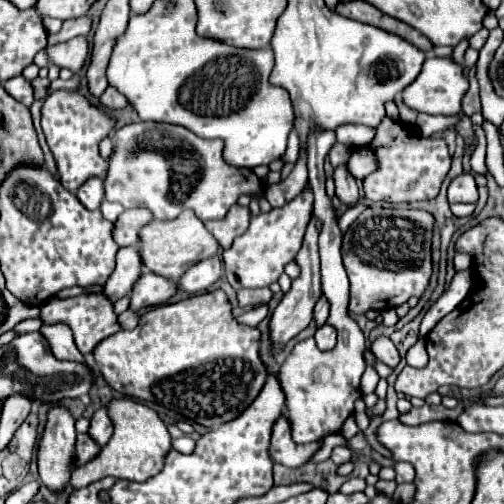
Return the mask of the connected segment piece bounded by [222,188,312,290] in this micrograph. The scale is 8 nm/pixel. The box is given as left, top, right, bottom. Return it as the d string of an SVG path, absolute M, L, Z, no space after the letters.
M304 188L302 194L288 202L286 206L274 208L268 214L252 218L250 228L234 240L232 248L224 250L222 254L224 272L230 286L234 290L242 290L242 288L262 288L276 282L284 272L284 266L296 258L310 216L312 216L312 190Z

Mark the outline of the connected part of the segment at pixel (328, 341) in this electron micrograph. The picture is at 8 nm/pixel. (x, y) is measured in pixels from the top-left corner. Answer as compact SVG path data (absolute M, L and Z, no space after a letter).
M324 324L324 326L320 326L316 330L314 340L316 340L316 344L318 344L320 350L332 350L336 346L336 330L332 326Z

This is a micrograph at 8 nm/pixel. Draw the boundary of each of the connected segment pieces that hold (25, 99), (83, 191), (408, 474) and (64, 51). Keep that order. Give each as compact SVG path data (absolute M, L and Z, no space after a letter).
M16 76L16 78L10 78L6 84L4 84L6 92L10 96L14 96L18 102L22 102L24 106L30 106L34 102L34 90L32 90L32 84L28 80L24 80L22 76Z
M90 178L82 188L78 188L76 196L88 210L98 210L102 200L104 200L104 184L102 184L102 180L100 178Z
M396 462L394 470L396 470L396 482L398 484L414 480L414 466L412 464L408 464L408 462Z
M76 36L68 42L62 42L56 46L46 46L46 52L48 52L52 64L78 72L86 64L86 58L88 58L88 40L86 40L86 36Z

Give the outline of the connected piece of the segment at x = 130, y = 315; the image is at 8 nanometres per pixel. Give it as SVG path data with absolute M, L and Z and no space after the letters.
M126 310L126 312L122 312L118 318L120 318L120 324L122 324L124 330L132 330L132 328L138 324L140 314L138 314L136 310Z

